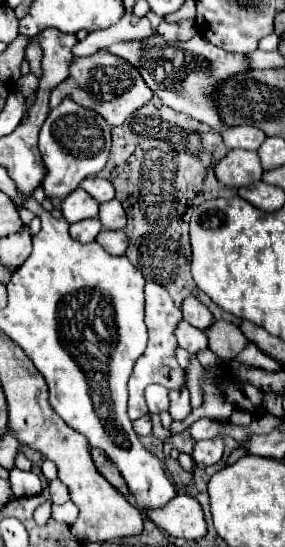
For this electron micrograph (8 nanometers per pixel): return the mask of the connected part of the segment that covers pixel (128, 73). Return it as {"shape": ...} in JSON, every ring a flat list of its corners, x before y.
{"shape":[[100,51,90,57,74,59,68,79,50,91,50,109,58,107,58,103,62,103,66,95,70,95,76,103,82,103,84,107,98,111,110,125,122,125,136,109,144,107,154,93,148,89,134,65,114,53]]}

